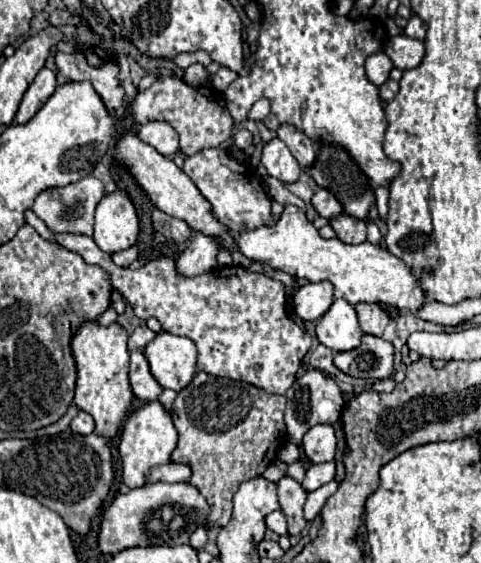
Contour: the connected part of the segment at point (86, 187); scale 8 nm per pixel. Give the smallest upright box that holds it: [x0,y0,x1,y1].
[33,177,105,235]

